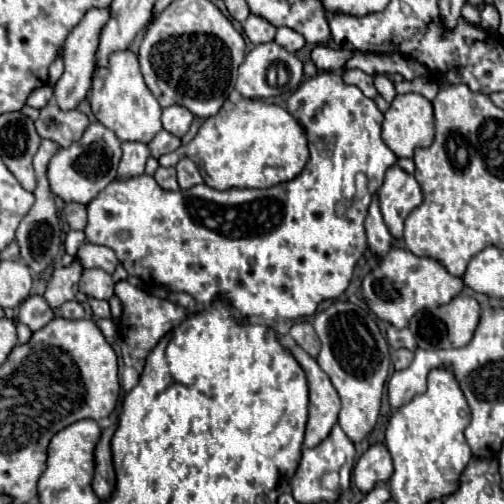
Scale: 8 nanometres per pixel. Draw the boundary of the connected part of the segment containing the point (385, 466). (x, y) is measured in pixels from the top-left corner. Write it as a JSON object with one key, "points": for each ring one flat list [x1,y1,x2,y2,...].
{"points":[[373,444,355,464,353,480,357,488,367,494,375,480,389,480,393,474,393,460,385,444]]}

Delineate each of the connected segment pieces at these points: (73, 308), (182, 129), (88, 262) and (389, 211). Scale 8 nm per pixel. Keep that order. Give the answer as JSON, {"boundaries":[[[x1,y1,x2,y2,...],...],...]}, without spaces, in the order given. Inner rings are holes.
{"boundaries":[[[69,300,69,302,59,306,59,316,63,316,63,318,83,318,85,310,83,310,83,306,79,302]],[[179,106,163,108,163,116,161,116,163,128,177,138,181,138,189,130,191,120,193,120,193,116,191,116,191,112,187,112,187,108,179,108]],[[83,244,77,252,77,258,81,260,83,268,101,268,109,274,115,272,117,266,117,256,111,248,99,246,99,244]],[[395,164,387,170,385,182,377,190,377,196,389,232,395,238,401,238,405,218,423,202,423,194,417,180]]]}

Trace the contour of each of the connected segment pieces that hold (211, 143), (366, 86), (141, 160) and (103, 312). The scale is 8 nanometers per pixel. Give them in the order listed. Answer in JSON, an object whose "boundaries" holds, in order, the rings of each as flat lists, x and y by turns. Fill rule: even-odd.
{"boundaries":[[[241,100,237,104,225,104,217,116,211,116,203,122,197,136,187,145,183,145,185,157,197,164,199,172,207,186,215,190,227,188,271,188,281,182,293,180,309,160,307,134,299,120,295,120,285,108,277,104,265,104,261,100]],[[345,70,343,74,343,80,347,84,355,84,367,98,375,98,377,96,377,90,373,86,373,78,361,70]],[[123,142,121,150,123,150,123,158,121,158,119,168,117,168,117,180,141,176,143,170,145,170,145,162,149,158,147,144,141,144,141,142]],[[91,298,89,300,91,304,91,310,97,318,111,318,111,312,109,312,109,302,107,300,97,300,97,298]]]}

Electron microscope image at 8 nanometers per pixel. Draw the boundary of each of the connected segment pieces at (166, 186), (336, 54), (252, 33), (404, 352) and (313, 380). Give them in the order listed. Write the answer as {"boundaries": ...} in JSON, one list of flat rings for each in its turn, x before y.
{"boundaries":[[[157,168,157,172,155,172,155,176,153,176,155,180,157,180,157,184,163,188,163,190,179,190,179,186,177,186,177,176,175,176,175,168]],[[319,44,311,52,311,60,319,70,339,70,345,66,345,62,351,58,349,50,343,48,331,48,327,44]],[[249,14,249,18,243,22,243,30,253,44,263,44,263,42,271,42,275,38,277,28,273,24,269,24,265,18,261,18,257,14]],[[399,348,399,350,391,350,391,362,395,366,395,370,403,370,407,368,407,364,411,364,413,360,413,352,407,348]],[[289,346,289,352,293,358,301,364,307,384,309,384,309,420,305,430,305,446,313,448,321,440,325,440,331,432,331,428,337,424,339,414,339,394,335,392,331,380,327,380,327,374,319,368,315,358,311,358,303,348]]]}

